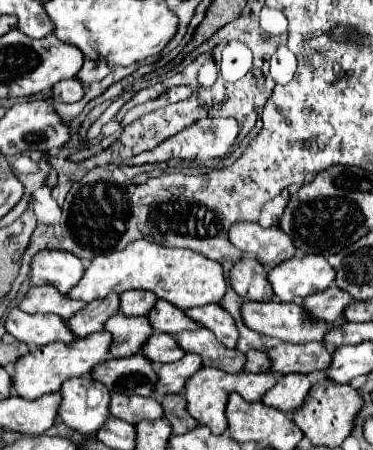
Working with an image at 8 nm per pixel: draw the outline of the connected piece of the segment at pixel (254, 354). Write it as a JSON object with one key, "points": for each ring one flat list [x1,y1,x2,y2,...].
{"points":[[249,351,245,357,247,361,245,361,243,371,249,371,249,373,269,371,269,357,265,357,265,351]]}

